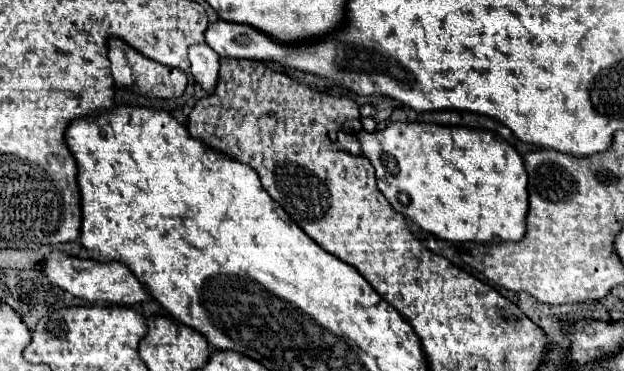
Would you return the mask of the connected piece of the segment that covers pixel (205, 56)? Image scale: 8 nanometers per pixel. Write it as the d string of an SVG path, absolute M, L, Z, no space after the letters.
M191 46L189 50L189 62L191 62L191 74L193 78L211 92L217 84L217 72L219 72L219 56L207 46Z

